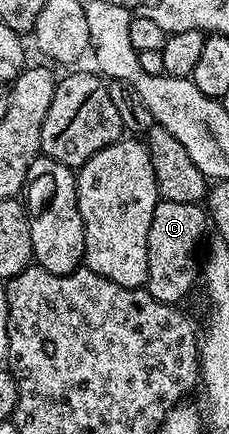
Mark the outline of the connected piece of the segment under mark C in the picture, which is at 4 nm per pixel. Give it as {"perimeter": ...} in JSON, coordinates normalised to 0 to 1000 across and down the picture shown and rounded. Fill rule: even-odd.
{"perimeter":[[[694,459],[681,484],[664,484],[664,521],[646,521],[646,641],[629,657],[681,696],[790,703],[847,652],[869,652],[873,574],[900,525],[908,535],[908,488],[882,470]]]}

